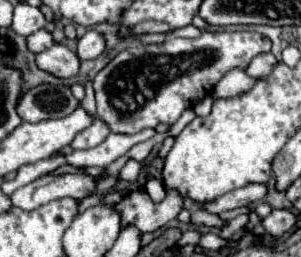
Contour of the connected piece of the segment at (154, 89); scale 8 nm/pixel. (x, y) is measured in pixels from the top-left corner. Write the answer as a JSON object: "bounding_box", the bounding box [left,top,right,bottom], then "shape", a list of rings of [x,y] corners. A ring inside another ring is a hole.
{"bounding_box":[94,32,270,134],"shape":[[[202,32],[200,38],[168,38],[162,44],[134,44],[122,50],[114,60],[110,60],[94,78],[94,92],[98,104],[98,118],[102,118],[112,132],[136,134],[144,128],[156,128],[158,124],[174,124],[186,108],[192,108],[212,88],[220,78],[232,68],[246,70],[254,56],[270,52],[270,38],[258,32]]]}

